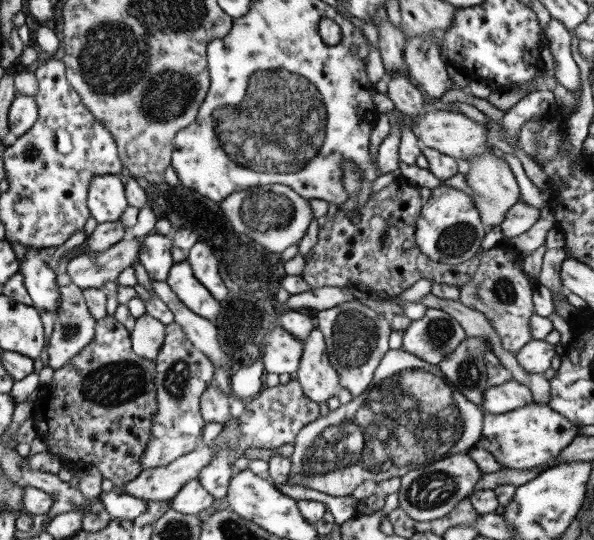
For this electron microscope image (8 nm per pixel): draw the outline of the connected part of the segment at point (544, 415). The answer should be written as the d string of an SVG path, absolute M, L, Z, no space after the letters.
M531 402L500 414L483 412L481 435L474 445L491 453L502 467L528 470L553 459L578 435L578 428L547 404Z

